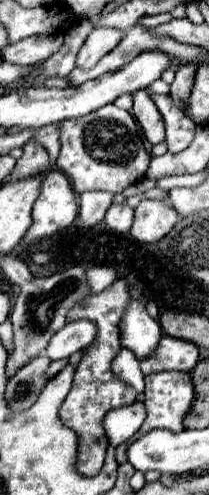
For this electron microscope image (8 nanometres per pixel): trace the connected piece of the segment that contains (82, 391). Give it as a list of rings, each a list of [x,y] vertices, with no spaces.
[[[118,279],[116,283],[112,283],[102,293],[88,297],[88,301],[80,301],[80,305],[76,305],[76,309],[72,309],[72,317],[68,319],[68,321],[88,319],[88,321],[94,321],[98,325],[98,335],[96,335],[94,343],[88,349],[84,349],[84,357],[76,367],[72,389],[70,389],[68,397],[64,399],[62,407],[60,407],[62,423],[68,425],[78,435],[76,471],[84,477],[94,477],[96,473],[100,473],[102,463],[104,463],[104,451],[106,451],[106,445],[108,445],[104,429],[102,429],[104,415],[110,409],[130,405],[136,399],[136,391],[132,387],[124,385],[122,381],[118,381],[118,377],[114,377],[114,373],[110,371],[112,355],[116,355],[120,351],[118,323],[120,323],[120,317],[126,309],[128,297],[130,295],[128,295],[126,281]]]

